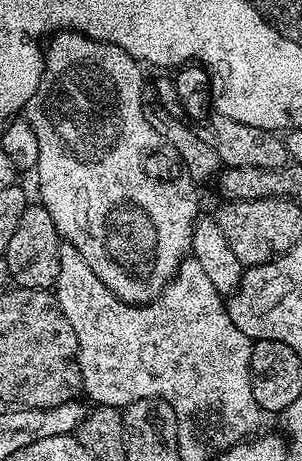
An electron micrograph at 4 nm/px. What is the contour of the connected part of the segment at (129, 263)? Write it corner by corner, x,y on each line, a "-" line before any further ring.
59,30
46,41
41,82
37,86
33,98
29,98
25,109
25,119
29,122
29,126
33,126
33,134
37,134
37,158
39,161
36,162
33,172
34,175
39,175
38,203
42,204
45,210
49,210
49,218
53,218
53,226
57,226
60,237
66,243
68,240
75,247
73,249
74,255
85,258
85,262
91,267
93,274
97,274
97,278
101,278
101,282
105,286
109,286
109,290
113,290
113,294
117,294
117,298
121,298
127,304
150,304
166,290
171,279
175,277
175,273
179,271
180,264
188,259
195,221
200,215
200,189
198,187
181,188
181,184
179,184
179,182
196,182
196,180
187,173
187,168
184,166
182,158
177,154
177,150
173,150
173,146
169,146
167,139
161,134
157,134
157,130
153,130
149,118
145,118
142,71
144,72
144,69
139,61
129,54
125,54
125,50
121,50
121,46
113,46
100,40
91,40
80,32

